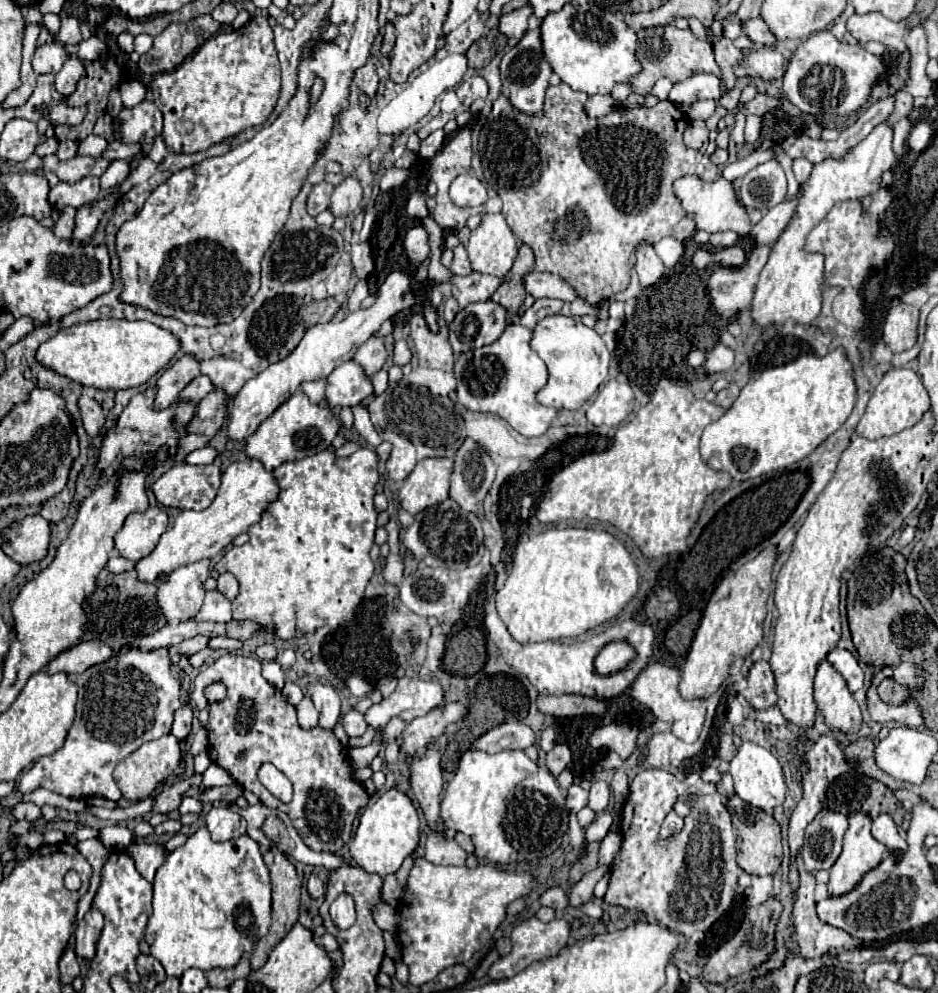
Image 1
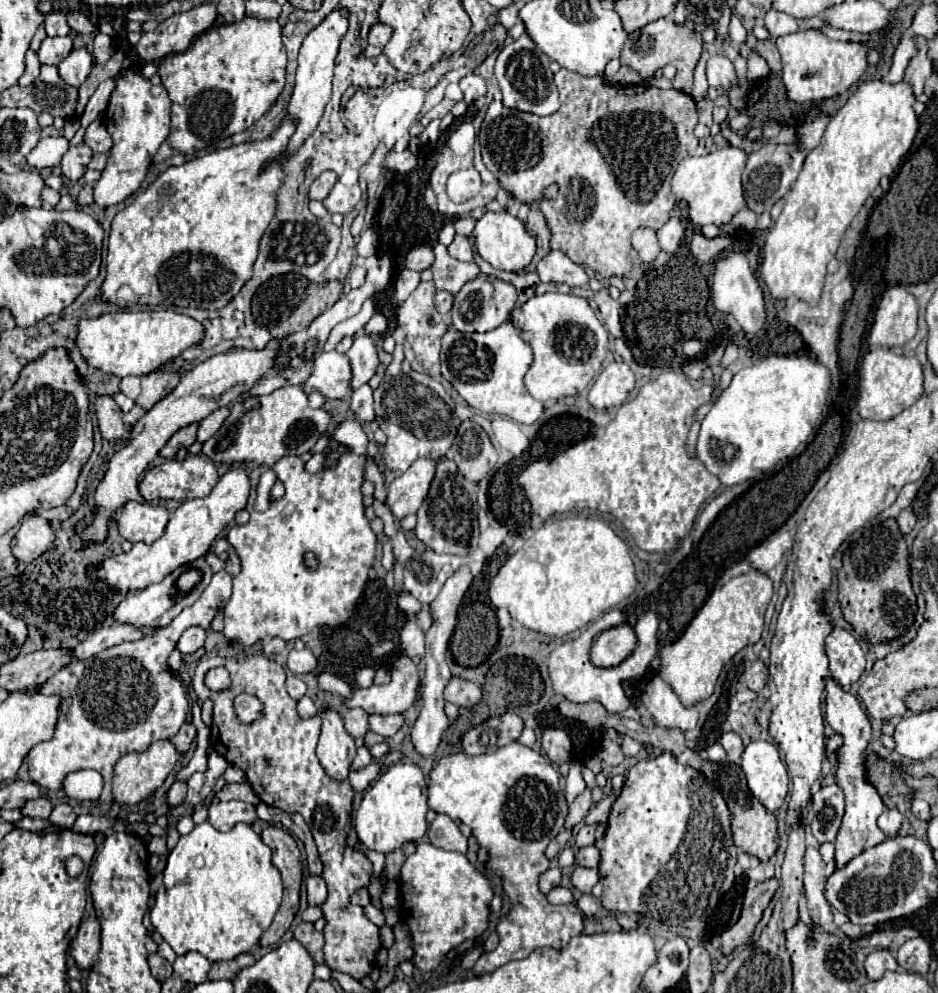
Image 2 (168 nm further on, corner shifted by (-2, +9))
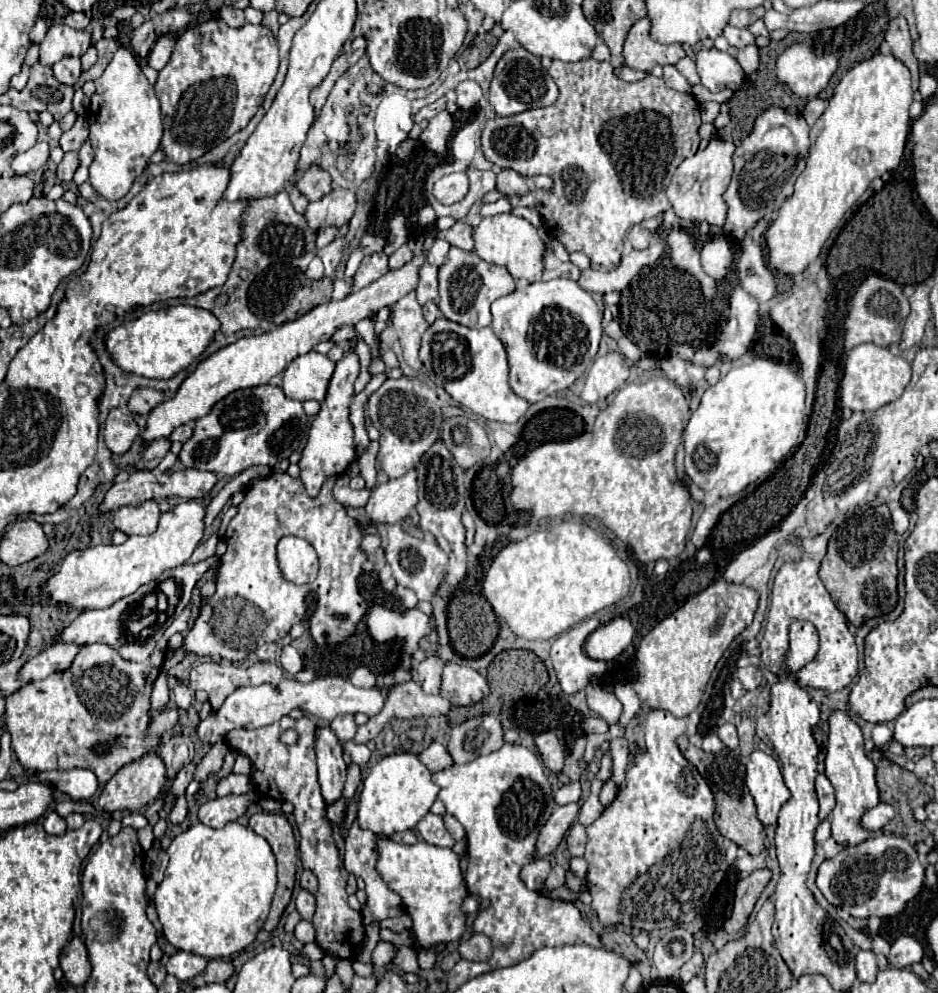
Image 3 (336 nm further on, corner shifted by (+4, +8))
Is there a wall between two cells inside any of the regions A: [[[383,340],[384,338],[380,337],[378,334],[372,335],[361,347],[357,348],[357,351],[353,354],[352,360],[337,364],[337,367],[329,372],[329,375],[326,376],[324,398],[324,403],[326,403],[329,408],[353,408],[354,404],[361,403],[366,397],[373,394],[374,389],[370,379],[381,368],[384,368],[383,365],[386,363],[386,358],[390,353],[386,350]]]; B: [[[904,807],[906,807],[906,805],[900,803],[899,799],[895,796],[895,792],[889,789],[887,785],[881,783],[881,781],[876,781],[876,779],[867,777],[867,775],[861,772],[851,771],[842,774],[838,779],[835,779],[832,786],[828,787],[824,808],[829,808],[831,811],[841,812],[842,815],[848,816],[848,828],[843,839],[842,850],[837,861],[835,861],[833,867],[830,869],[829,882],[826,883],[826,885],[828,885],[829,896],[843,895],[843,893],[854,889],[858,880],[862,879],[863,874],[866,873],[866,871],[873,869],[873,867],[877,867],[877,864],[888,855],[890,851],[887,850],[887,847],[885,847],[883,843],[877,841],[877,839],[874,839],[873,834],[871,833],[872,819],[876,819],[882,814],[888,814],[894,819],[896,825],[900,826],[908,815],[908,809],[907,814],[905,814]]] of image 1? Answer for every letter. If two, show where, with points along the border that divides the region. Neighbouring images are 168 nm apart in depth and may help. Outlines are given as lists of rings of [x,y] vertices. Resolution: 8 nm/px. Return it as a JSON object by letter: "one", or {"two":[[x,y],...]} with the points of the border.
{"A":{"two":[[351,360],[361,367],[364,375],[369,380]]},"B":{"two":[[848,816],[855,810],[862,810],[872,818]]}}

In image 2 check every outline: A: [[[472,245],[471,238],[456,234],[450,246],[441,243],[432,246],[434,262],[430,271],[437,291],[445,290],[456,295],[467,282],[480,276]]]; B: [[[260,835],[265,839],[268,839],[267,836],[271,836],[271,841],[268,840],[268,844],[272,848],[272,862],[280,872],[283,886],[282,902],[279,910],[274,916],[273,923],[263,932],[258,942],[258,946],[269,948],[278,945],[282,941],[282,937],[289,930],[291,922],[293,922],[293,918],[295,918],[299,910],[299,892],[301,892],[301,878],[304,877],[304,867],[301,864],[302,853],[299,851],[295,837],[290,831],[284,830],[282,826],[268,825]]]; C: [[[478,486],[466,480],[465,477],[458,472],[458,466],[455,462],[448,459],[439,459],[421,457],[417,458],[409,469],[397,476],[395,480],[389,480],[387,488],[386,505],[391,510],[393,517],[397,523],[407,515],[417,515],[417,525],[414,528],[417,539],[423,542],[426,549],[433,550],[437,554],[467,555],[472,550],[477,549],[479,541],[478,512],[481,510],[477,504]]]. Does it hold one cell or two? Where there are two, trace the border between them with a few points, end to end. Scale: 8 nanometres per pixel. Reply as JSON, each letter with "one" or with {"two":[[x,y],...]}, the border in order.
{"A":{"two":[[447,247],[446,250],[453,257],[461,261],[473,261]]},"B":"one","C":{"two":[[437,461],[435,475],[430,482],[428,492],[416,509],[416,513]]}}

